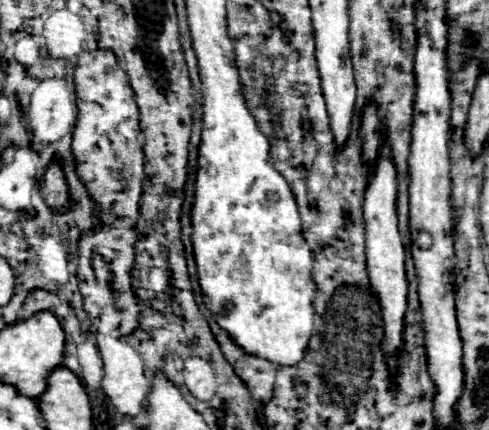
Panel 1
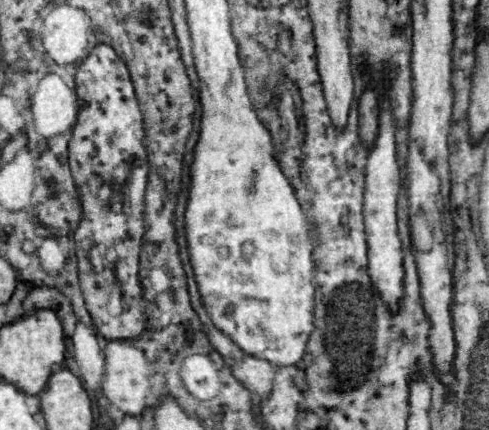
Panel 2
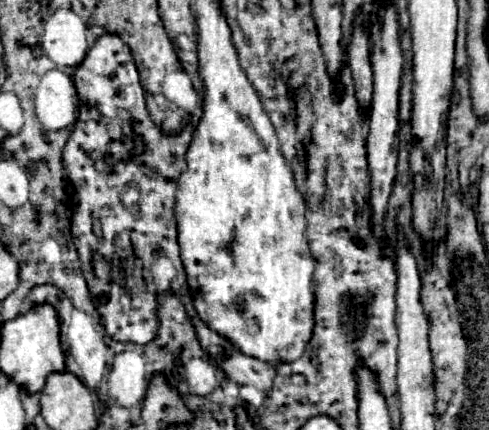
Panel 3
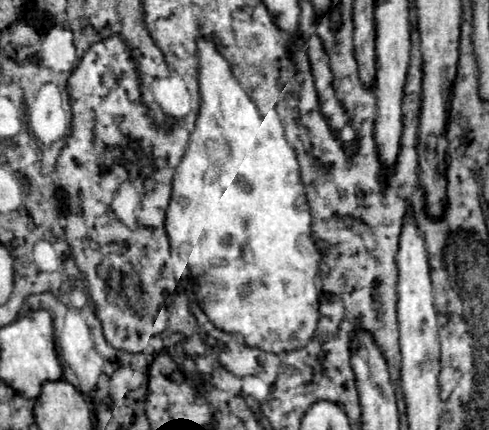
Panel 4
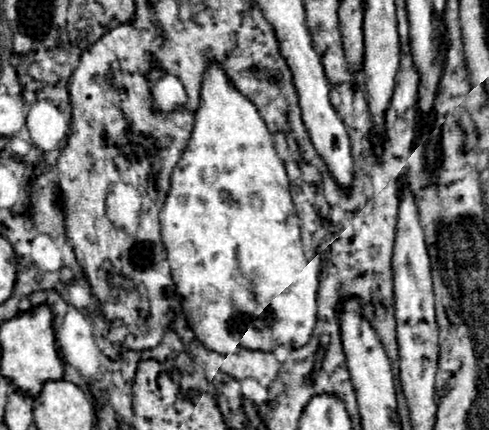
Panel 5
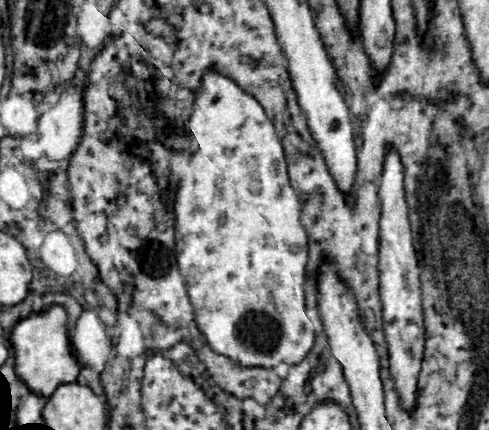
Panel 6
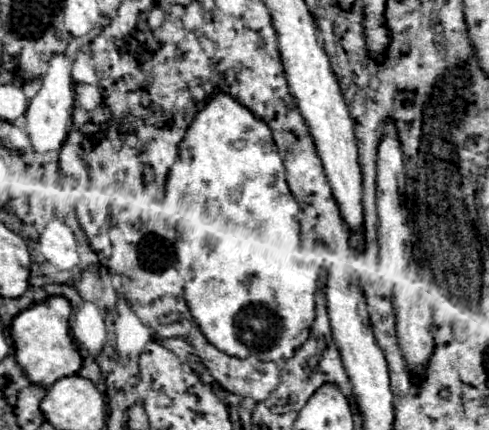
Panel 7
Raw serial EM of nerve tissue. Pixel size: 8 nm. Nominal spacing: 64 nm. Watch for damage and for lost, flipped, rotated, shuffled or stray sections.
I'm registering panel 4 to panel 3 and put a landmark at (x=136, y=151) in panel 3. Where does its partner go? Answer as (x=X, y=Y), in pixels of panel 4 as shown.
(x=131, y=159)

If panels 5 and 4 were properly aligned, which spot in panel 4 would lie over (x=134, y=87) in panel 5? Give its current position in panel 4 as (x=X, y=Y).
(x=134, y=88)

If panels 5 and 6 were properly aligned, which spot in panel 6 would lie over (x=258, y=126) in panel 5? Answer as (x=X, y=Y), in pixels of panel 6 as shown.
(x=256, y=110)

